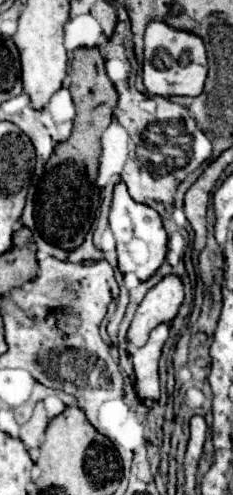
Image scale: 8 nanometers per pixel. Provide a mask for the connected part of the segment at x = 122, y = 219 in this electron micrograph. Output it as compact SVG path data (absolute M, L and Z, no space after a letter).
M123 182L115 188L115 194L113 194L113 208L109 214L109 226L111 226L115 242L117 242L119 270L123 274L133 272L141 280L147 280L149 276L153 276L157 272L157 268L163 264L165 254L167 254L167 232L163 228L159 214L153 208L135 202L127 194L127 188Z

